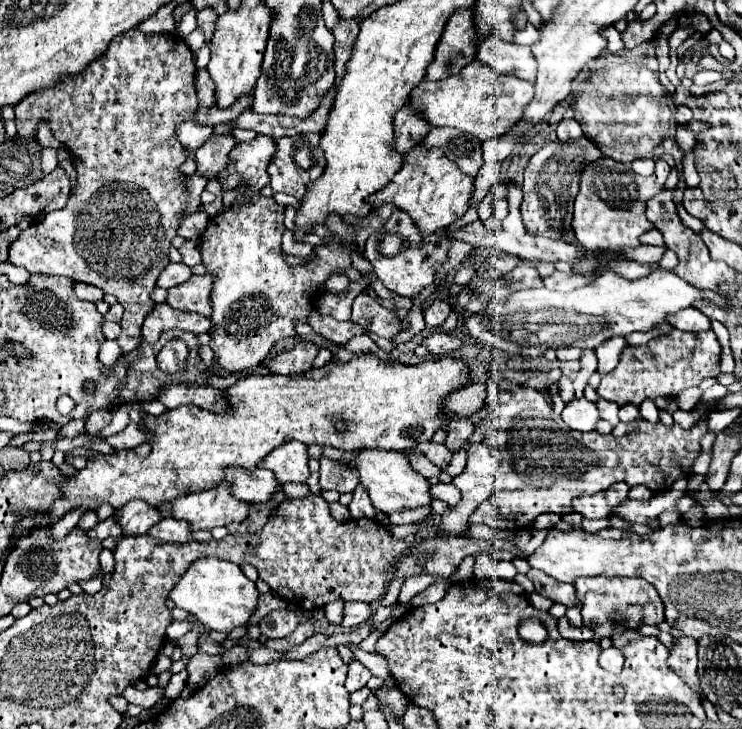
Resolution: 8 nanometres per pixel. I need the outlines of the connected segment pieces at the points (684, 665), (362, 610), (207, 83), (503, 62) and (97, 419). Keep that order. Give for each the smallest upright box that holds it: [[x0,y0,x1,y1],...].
[[670,637,700,691],[342,601,372,631],[196,69,214,107],[476,37,536,81],[86,411,112,433]]

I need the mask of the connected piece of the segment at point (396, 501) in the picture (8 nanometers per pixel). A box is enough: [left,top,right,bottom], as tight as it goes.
[348,449,434,513]

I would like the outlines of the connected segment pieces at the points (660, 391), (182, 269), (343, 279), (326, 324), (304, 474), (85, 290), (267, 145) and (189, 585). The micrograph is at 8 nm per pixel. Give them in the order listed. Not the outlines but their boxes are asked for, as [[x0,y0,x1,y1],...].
[[598,329,722,405],[158,263,192,289],[325,273,349,294],[308,309,364,345],[260,443,310,483],[74,283,104,303],[218,135,276,191],[168,557,258,633]]

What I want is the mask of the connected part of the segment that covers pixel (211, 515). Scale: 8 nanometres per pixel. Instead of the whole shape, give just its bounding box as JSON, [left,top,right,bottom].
[172,485,250,531]

